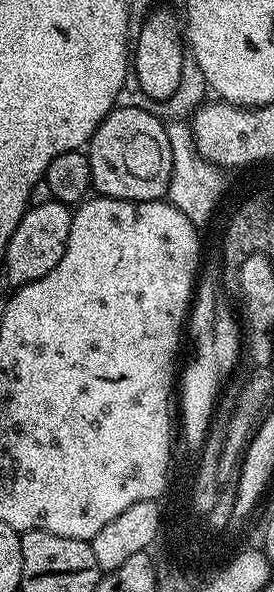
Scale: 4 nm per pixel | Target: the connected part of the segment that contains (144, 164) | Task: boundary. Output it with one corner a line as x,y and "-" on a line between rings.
142,105
114,107
96,129
87,147
90,162
91,187
96,195
104,198
123,199
128,202
160,201
168,195
172,154
164,121
145,110

